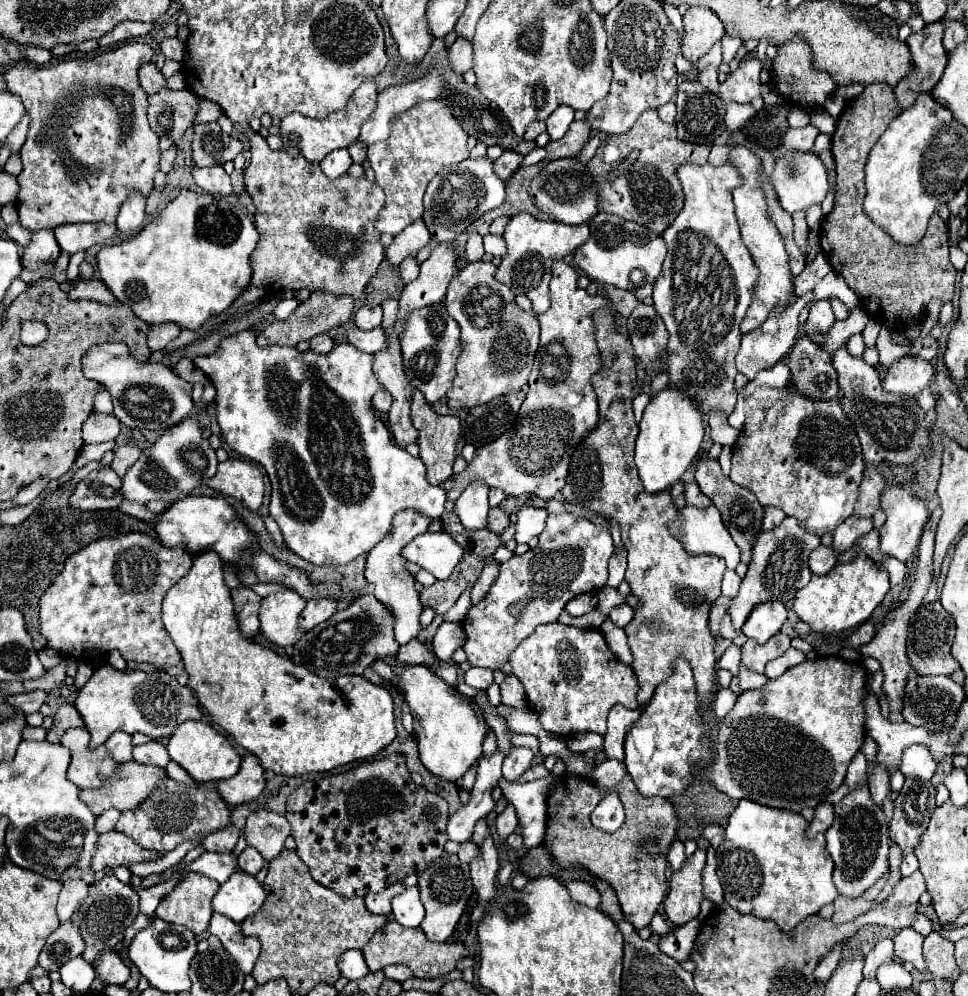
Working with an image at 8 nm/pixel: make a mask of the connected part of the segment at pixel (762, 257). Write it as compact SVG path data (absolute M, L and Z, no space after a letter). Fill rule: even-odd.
M732 146L728 162L732 166L736 166L740 176L744 178L742 186L734 190L734 206L736 206L742 240L760 270L760 280L756 282L752 304L746 312L746 318L740 324L740 332L746 334L746 332L756 330L756 326L762 326L764 318L768 318L768 314L772 310L780 310L780 306L792 306L792 302L796 302L796 294L794 294L794 276L790 272L784 240L782 240L780 232L776 230L776 226L770 222L768 212L766 212L766 200L764 200L764 192L760 188L760 178L758 178L762 162L746 146Z

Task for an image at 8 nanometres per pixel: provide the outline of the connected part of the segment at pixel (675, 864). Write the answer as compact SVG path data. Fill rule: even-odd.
M674 840L670 850L668 850L668 862L672 866L672 870L678 870L684 864L686 856L684 856L684 844L680 840Z

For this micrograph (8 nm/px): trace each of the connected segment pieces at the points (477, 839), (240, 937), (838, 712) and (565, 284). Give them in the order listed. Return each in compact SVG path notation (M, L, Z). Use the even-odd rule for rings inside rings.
M483 818L482 820L479 820L475 826L472 841L480 846L480 844L482 844L482 842L484 841L484 838L486 838L486 836L489 834L490 828L487 825L486 818Z
M212 914L208 932L212 936L220 938L222 946L236 960L240 970L244 970L244 974L250 976L252 968L254 968L254 962L256 962L256 958L260 954L260 942L256 938L244 936L240 926L234 924L232 920L224 918L222 914Z
M818 656L816 660L808 660L808 662L802 662L790 670L786 670L780 678L774 678L768 682L768 686L764 686L762 690L748 690L748 692L742 692L742 696L738 696L738 702L736 706L726 714L726 718L720 722L720 730L718 730L718 738L716 738L716 744L714 744L714 758L710 760L710 768L702 768L700 772L700 778L708 780L708 782L714 782L714 786L728 794L730 798L734 800L752 800L752 802L758 802L758 804L764 804L764 806L770 806L770 808L784 808L784 810L790 810L790 812L800 812L804 806L808 808L816 808L820 802L826 800L828 794L836 792L844 778L846 778L846 768L850 764L850 760L854 758L854 754L860 750L862 746L862 740L864 740L864 726L862 726L862 718L864 718L864 706L862 706L862 698L866 696L866 672L860 664L856 662L844 662L842 658L836 658L836 656Z
M554 262L550 280L552 304L548 312L538 316L542 324L540 348L528 382L530 390L518 410L518 424L496 438L496 442L478 448L466 470L452 476L454 486L446 492L448 500L458 500L464 488L474 480L482 480L490 488L500 488L508 496L534 494L542 500L552 500L564 488L570 458L578 442L596 430L600 418L592 376L602 370L602 358L596 346L592 314L600 308L608 308L604 296L590 296L586 290L580 290L576 278L578 272L572 266Z

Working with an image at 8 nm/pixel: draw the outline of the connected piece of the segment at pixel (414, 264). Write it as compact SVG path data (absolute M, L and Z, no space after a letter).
M406 258L402 264L400 264L400 272L402 272L402 280L404 282L412 282L416 280L418 272L420 272L420 262L416 258Z

